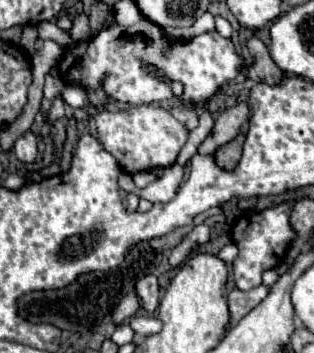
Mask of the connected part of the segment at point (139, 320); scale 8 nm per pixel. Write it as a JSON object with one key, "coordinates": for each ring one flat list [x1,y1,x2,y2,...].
{"coordinates":[[132,316,130,318,130,328,138,334,150,336,162,330,162,322,158,318,146,318,146,316]]}

